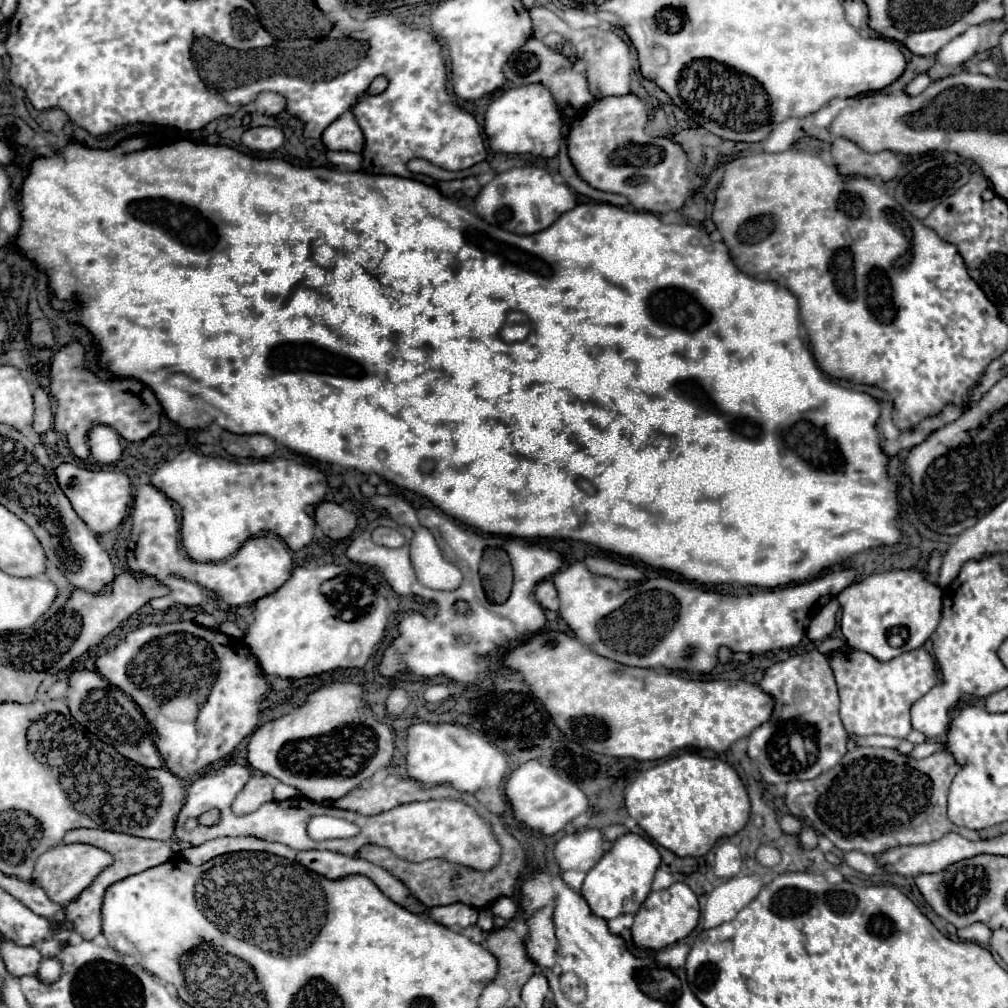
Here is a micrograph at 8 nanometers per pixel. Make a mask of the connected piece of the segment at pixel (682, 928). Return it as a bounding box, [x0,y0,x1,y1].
[631,882,699,950]

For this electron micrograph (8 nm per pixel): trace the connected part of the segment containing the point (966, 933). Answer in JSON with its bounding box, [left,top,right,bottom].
[957,922,991,944]

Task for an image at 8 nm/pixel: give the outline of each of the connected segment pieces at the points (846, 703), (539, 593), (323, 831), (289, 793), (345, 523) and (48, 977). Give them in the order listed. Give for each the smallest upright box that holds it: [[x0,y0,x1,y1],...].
[[817,638,939,738],[535,580,559,610],[307,816,359,840],[275,784,301,800],[315,502,357,540],[37,958,61,984]]

